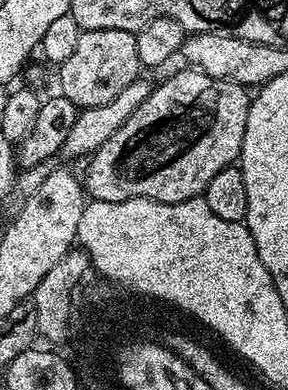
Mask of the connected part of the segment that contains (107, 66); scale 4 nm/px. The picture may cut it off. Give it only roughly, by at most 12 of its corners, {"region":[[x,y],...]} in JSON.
{"region":[[81,32],[59,95],[106,106],[142,72],[136,33]]}

